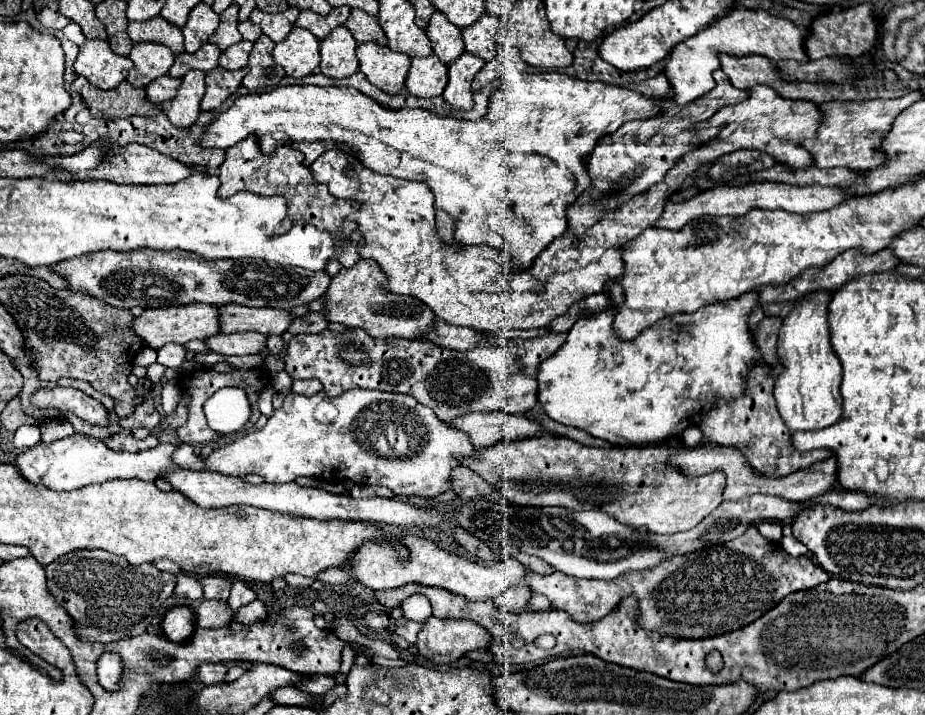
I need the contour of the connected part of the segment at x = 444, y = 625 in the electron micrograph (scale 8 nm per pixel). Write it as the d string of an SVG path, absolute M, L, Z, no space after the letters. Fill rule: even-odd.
M430 616L418 632L418 654L442 666L456 662L466 652L488 648L492 634L470 620L442 620Z

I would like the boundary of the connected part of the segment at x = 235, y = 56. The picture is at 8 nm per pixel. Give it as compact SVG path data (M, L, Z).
M246 40L230 46L228 50L222 52L222 56L220 56L220 66L226 68L226 70L244 68L244 66L248 64L250 50L252 50L252 42L246 42Z

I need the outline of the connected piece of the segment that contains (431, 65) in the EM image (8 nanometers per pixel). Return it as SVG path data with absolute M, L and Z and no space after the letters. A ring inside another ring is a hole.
M430 54L426 58L412 60L406 78L406 90L420 98L434 98L444 92L446 82L448 82L448 66L440 62L436 54Z

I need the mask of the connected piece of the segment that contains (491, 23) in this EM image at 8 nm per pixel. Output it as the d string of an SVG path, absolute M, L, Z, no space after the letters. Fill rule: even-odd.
M484 14L480 20L476 20L472 26L462 28L462 38L466 44L466 52L482 58L492 60L496 56L496 32L500 26L498 16Z

